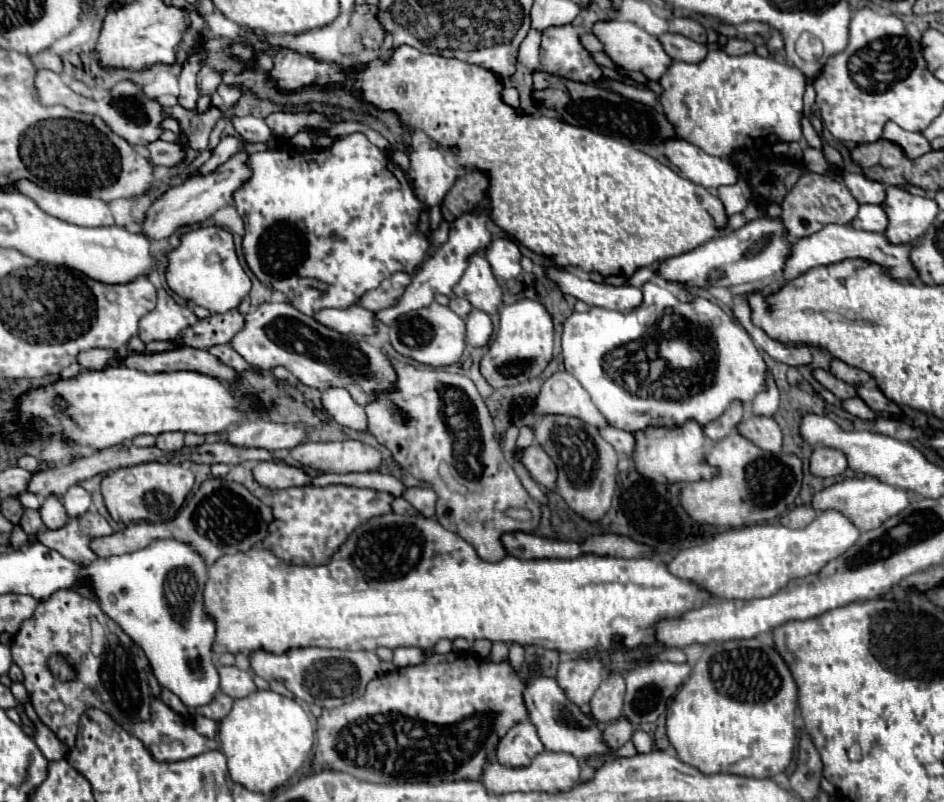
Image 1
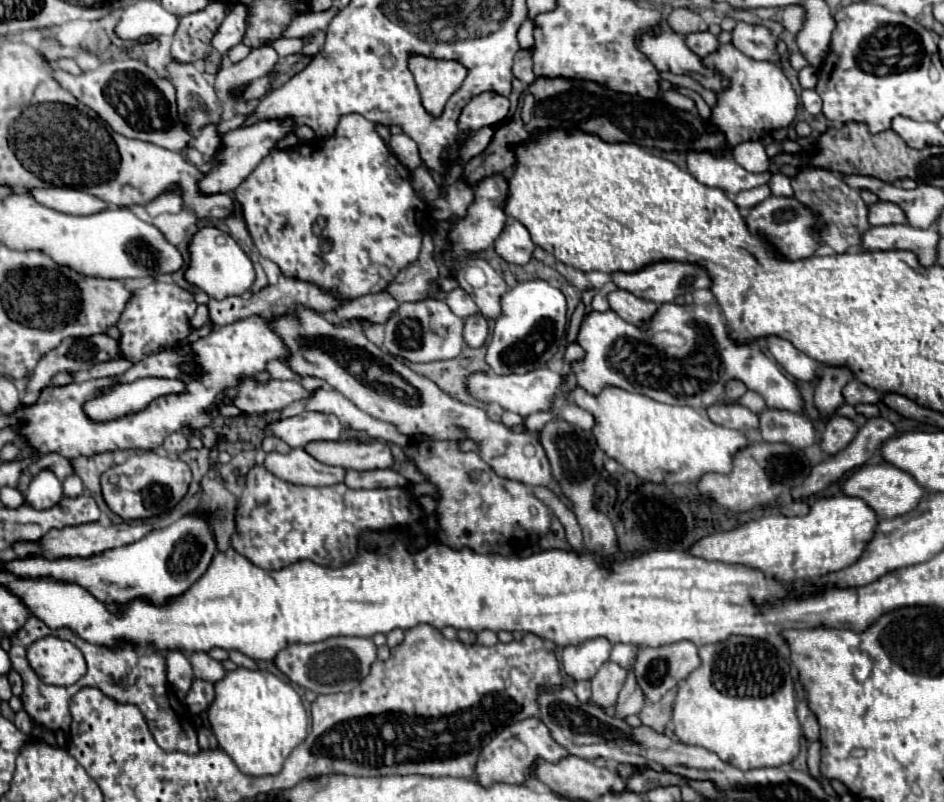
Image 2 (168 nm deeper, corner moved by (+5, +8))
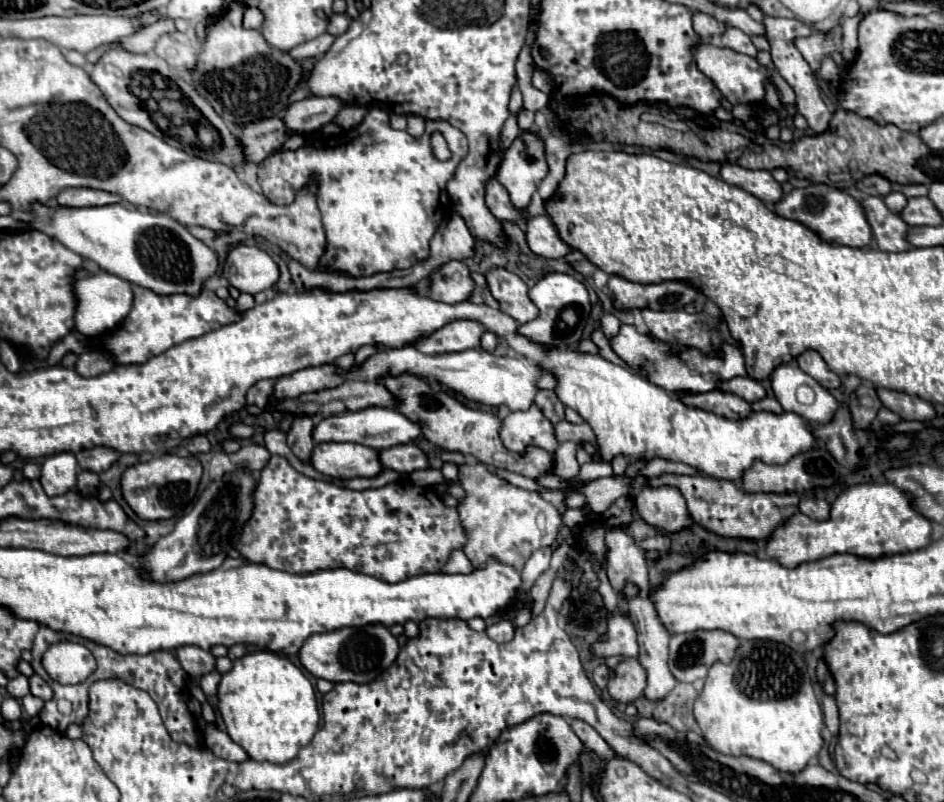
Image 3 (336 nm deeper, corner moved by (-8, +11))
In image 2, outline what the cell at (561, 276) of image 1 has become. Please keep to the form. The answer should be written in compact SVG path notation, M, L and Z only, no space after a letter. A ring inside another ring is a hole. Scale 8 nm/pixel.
M628 290L610 292L608 304L616 314L626 318L626 322L642 322L642 318L650 318L650 314L654 314L654 310L658 308L654 302L638 298Z

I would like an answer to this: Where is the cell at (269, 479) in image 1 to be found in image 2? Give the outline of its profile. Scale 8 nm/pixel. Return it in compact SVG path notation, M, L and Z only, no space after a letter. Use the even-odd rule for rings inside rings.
M302 448L290 450L288 454L270 452L266 454L262 464L274 476L290 484L306 484L306 486L332 486L344 482L346 474L346 470L340 466L326 466L314 460Z

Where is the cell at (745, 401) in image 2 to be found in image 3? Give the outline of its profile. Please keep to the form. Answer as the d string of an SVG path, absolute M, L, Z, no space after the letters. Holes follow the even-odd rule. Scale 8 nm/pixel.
M733 377L731 381L721 381L721 383L723 383L723 389L739 389L739 397L745 399L747 403L753 403L765 397L765 389L761 387L761 383L751 377Z

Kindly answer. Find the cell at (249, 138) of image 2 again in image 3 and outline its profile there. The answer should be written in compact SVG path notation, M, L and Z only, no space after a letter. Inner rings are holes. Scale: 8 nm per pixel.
M309 97L293 103L287 109L287 127L291 133L309 133L321 129L343 109L343 101L339 97Z

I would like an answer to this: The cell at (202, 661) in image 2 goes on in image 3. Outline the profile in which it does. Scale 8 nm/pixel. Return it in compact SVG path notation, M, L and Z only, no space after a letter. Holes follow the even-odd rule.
M179 647L175 649L175 657L191 677L201 677L209 671L215 671L215 657L201 647Z

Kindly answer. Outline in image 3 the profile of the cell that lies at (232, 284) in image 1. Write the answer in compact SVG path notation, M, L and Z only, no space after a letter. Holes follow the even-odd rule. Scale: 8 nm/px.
M239 245L227 255L223 275L241 293L259 293L271 289L279 279L279 267L259 247Z

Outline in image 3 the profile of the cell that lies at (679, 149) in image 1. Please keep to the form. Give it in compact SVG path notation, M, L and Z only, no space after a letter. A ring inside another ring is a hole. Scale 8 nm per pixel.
M725 163L721 167L721 177L723 177L723 181L745 189L747 193L755 195L761 201L777 203L783 197L781 183L777 183L773 179L771 171L753 171L753 169L745 169L741 165Z

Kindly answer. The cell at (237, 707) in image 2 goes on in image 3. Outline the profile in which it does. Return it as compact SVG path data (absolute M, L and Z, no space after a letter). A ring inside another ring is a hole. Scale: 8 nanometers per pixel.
M251 651L241 659L235 659L231 671L223 673L221 677L217 699L219 699L217 709L223 717L225 731L237 745L241 745L249 753L253 761L269 761L269 763L291 761L299 753L299 749L311 743L319 727L319 709L311 681L287 657L273 651Z

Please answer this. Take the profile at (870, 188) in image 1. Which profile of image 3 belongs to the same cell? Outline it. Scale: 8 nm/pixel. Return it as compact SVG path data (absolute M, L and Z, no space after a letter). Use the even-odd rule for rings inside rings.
M889 193L889 195L883 197L883 201L885 201L885 205L887 205L893 213L901 213L903 207L907 205L907 197L905 197L903 193Z

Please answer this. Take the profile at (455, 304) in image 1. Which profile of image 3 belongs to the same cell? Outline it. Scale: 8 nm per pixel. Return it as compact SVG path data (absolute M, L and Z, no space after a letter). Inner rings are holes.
M475 287L473 295L471 295L471 301L473 301L473 303L485 303L485 305L489 305L489 307L499 307L499 303L497 303L497 299L491 295L491 291L489 291L489 289L483 289L483 287Z

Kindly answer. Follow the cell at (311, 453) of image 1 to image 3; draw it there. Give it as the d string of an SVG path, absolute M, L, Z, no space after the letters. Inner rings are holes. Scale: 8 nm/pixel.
M415 443L395 445L391 449L381 451L381 463L383 463L383 467L393 469L397 473L413 473L417 469L429 467L427 455Z

